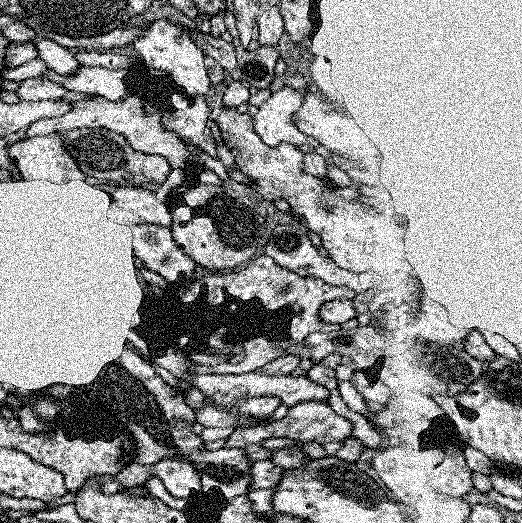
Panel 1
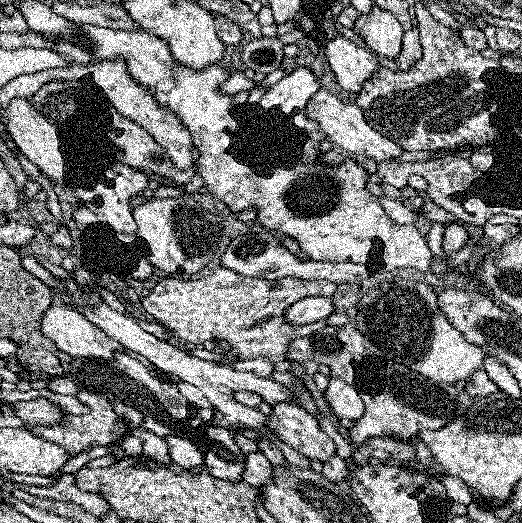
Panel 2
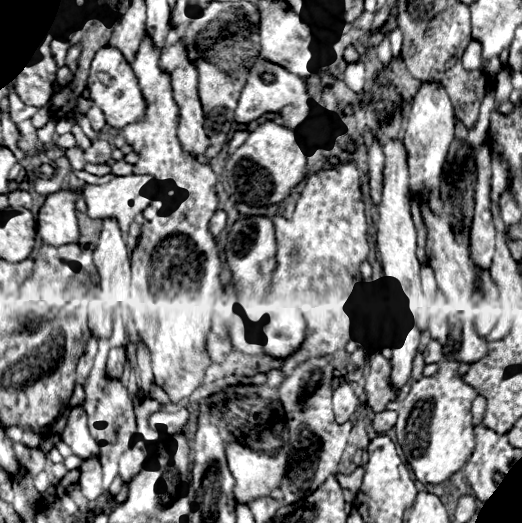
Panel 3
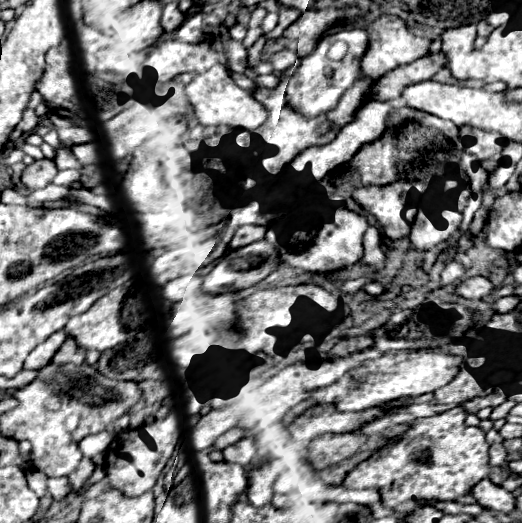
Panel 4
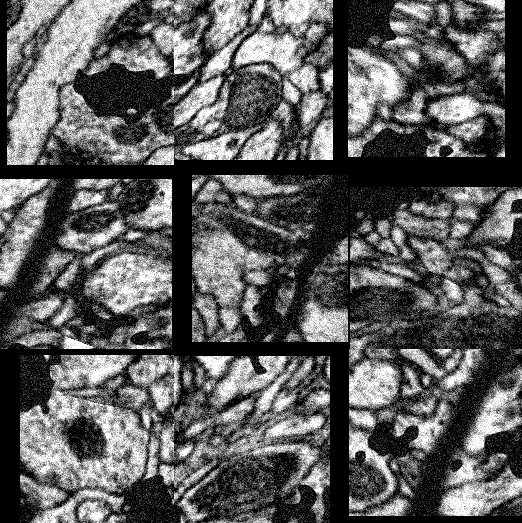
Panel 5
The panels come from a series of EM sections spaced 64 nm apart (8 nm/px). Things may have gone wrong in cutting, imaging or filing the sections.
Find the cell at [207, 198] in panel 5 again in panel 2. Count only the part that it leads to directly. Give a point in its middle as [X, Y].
[481, 385]

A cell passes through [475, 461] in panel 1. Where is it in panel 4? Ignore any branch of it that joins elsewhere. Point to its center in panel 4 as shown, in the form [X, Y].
[99, 443]

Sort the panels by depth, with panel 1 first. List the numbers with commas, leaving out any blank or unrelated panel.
1, 2, 3, 4, 5

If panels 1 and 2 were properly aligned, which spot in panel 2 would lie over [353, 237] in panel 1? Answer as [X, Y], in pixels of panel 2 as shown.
[340, 228]

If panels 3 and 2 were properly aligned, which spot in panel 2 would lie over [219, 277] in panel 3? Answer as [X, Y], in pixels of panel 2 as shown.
[288, 237]

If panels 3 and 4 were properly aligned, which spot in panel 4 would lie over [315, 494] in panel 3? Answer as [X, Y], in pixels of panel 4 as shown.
[109, 385]

